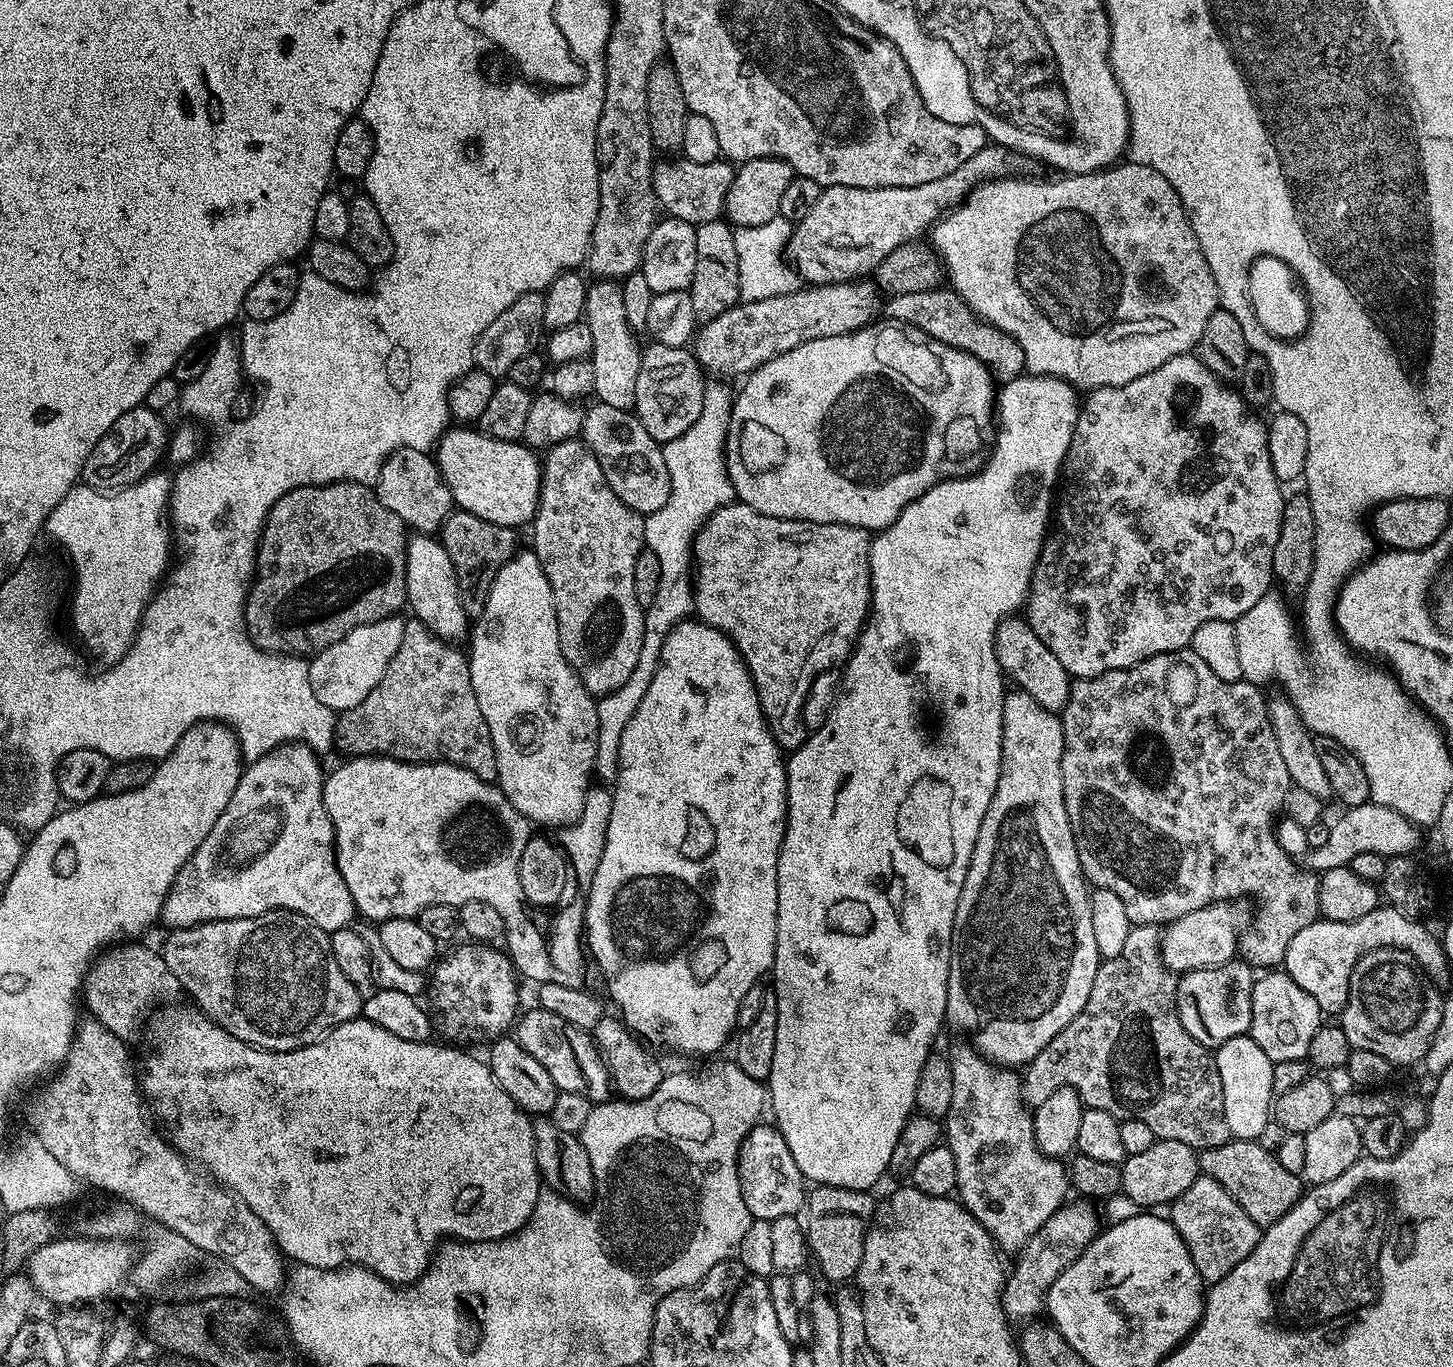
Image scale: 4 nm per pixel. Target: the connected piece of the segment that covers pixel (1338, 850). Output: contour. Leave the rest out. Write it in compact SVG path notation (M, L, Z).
M1369 802L1357 808L1349 808L1343 814L1345 816L1337 824L1331 825L1329 841L1308 852L1306 864L1309 869L1321 873L1331 868L1342 868L1351 865L1352 859L1363 852L1391 858L1412 856L1420 848L1421 825L1398 814L1398 810L1390 806Z

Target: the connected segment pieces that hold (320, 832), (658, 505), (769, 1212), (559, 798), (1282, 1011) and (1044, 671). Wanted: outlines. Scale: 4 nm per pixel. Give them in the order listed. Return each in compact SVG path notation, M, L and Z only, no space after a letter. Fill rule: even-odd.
M287 742L272 748L265 756L245 767L238 790L234 790L230 806L226 806L218 822L214 822L214 830L206 834L192 856L176 869L160 905L160 920L164 919L172 930L181 930L211 920L250 918L261 916L263 912L283 910L302 914L322 931L336 934L347 929L352 919L357 919L356 903L340 873L336 831L324 805L326 772L320 769L316 759L317 753L308 745Z
M599 402L583 413L580 426L582 443L598 458L598 466L602 466L602 474L606 474L606 482L630 510L645 517L654 510L660 510L670 496L670 470L666 470L664 449L657 444L650 434L646 434L646 426L632 412L618 410L618 406L606 406Z
M757 1123L746 1134L737 1152L736 1169L740 1179L740 1193L753 1220L771 1221L782 1216L796 1216L806 1202L806 1181L786 1146L786 1138L771 1123Z
M526 552L513 559L507 567L497 576L497 580L486 594L479 613L480 621L475 621L472 632L472 652L468 656L468 669L470 670L470 682L474 686L474 698L478 698L478 707L482 710L482 718L486 718L486 726L492 735L492 745L496 755L496 775L498 787L514 806L533 825L560 824L559 826L571 826L582 818L586 794L594 780L596 766L596 743L598 742L598 714L596 713L597 701L589 696L581 686L581 682L575 676L575 672L565 662L564 655L558 642L558 618L554 610L554 598L550 590L550 582L545 578L542 566L538 562L535 553Z
M1268 970L1261 976L1264 977L1261 980L1259 977L1252 985L1252 1040L1258 1042L1258 1046L1262 1046L1266 1058L1270 1058L1273 1065L1291 1060L1304 1060L1310 1050L1310 1042L1322 1023L1318 1002L1314 1002L1314 998L1310 998L1310 994L1306 994L1306 990L1302 990L1302 986L1298 986L1298 982L1283 970Z
M1012 614L1000 621L996 626L996 637L992 645L998 658L998 666L1001 673L1009 681L1012 680L1017 689L1033 696L1042 706L1048 710L1059 713L1066 706L1068 701L1068 690L1070 687L1070 677L1068 671L1054 658L1050 646L1034 634L1034 630L1028 624L1027 619L1019 615ZM1012 679L1012 680L1011 680Z

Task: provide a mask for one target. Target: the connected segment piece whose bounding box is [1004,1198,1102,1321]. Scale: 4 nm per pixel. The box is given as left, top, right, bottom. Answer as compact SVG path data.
M1077 1199L1077 1204L1065 1203L1042 1226L1042 1230L1028 1240L1013 1276L1012 1273L1004 1282L1004 1313L1013 1321L1023 1316L1032 1316L1045 1305L1048 1288L1064 1270L1077 1259L1096 1239L1101 1231L1102 1223L1096 1217L1095 1203L1087 1199Z

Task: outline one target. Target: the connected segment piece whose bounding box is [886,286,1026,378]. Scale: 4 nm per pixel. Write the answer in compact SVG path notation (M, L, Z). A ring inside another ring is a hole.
M941 286L929 292L905 292L899 297L897 304L887 305L891 319L903 322L936 340L943 340L945 344L954 344L977 356L984 364L991 366L1004 378L1015 378L1025 371L1024 351L1019 341L1007 332L1001 331L995 325L985 322L973 311L967 303L951 287Z

